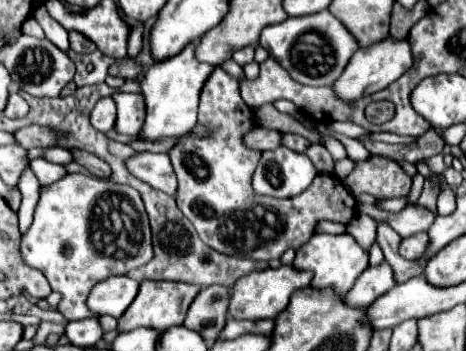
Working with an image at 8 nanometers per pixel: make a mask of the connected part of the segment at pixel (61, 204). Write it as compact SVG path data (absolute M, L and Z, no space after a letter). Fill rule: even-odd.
M66 174L62 180L42 188L40 202L34 212L34 222L30 230L22 236L22 256L24 262L28 266L38 268L50 282L52 290L62 296L58 312L68 322L82 318L98 318L98 314L94 314L86 306L86 298L92 286L106 276L126 274L128 270L140 268L154 258L150 224L140 194L130 186L114 184L110 180L98 180L82 174Z

